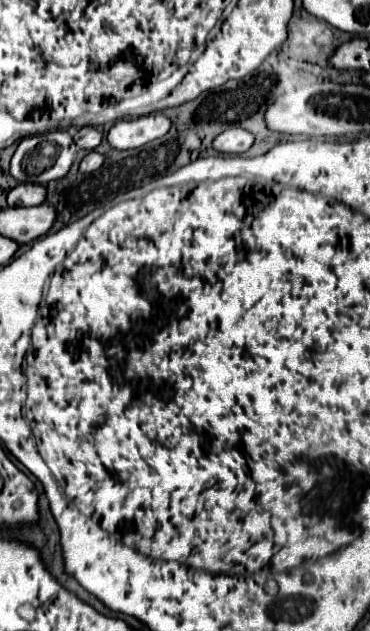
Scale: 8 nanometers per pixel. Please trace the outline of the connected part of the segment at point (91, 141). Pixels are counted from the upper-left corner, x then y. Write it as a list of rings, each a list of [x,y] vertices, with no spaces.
[[[80,127],[80,129],[74,131],[74,143],[80,149],[92,151],[102,143],[102,133],[98,129],[94,129],[94,127]]]

